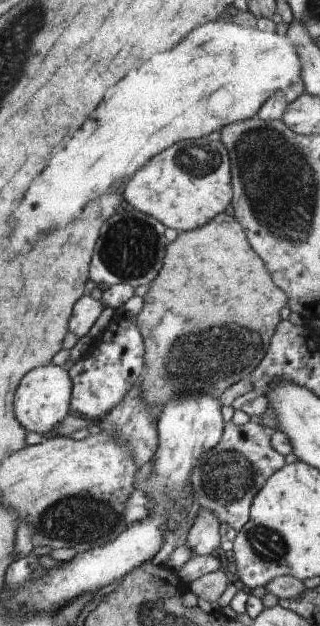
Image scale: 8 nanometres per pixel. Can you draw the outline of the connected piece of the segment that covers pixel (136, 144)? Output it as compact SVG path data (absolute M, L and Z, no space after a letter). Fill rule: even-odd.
M232 19L198 27L180 43L180 47L152 57L140 71L130 71L124 81L106 93L106 99L96 109L96 115L84 123L68 147L52 159L44 175L40 175L40 179L36 179L30 187L20 211L16 211L18 237L32 237L42 229L68 225L78 219L88 201L104 193L110 185L114 185L114 181L130 179L166 147L184 139L206 137L220 131L224 125L254 117L272 94L289 88L302 78L301 68L301 57L288 35L262 31L256 26L242 27Z

